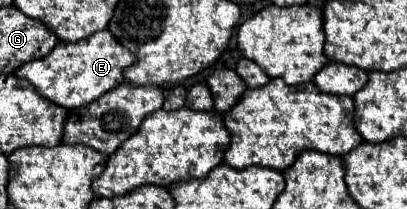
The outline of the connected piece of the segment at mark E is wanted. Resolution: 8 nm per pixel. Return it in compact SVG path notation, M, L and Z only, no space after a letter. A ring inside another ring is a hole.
M98 31L78 43L60 41L46 57L34 59L34 61L22 65L16 71L16 75L20 79L22 77L28 79L36 87L36 91L42 97L50 99L52 103L56 101L60 107L76 109L76 107L92 103L100 95L122 85L124 83L122 73L134 61L136 61L136 55L130 53L126 47L122 47L118 43L118 39L114 35L110 35L110 31Z

